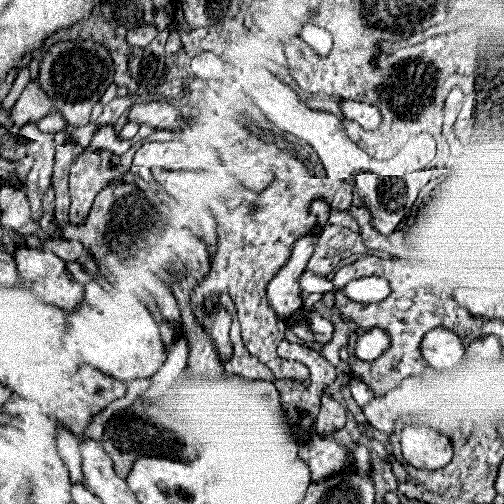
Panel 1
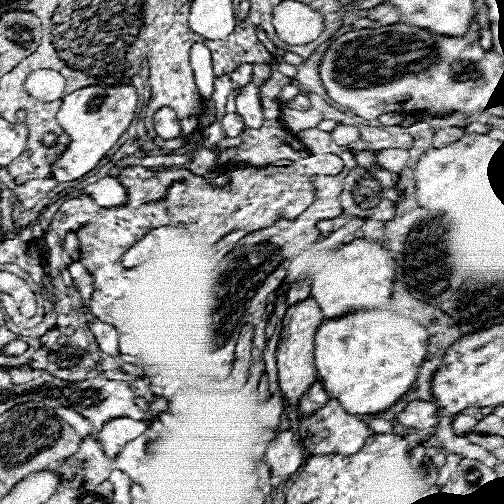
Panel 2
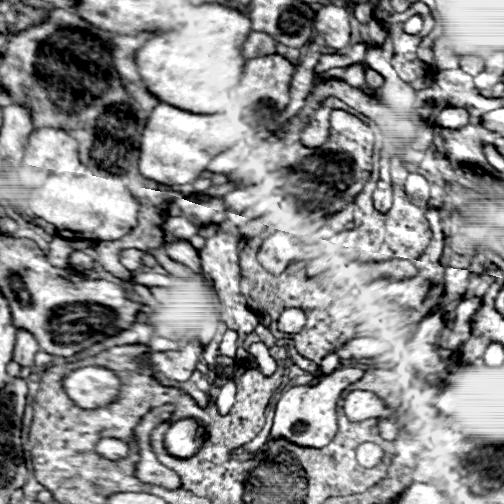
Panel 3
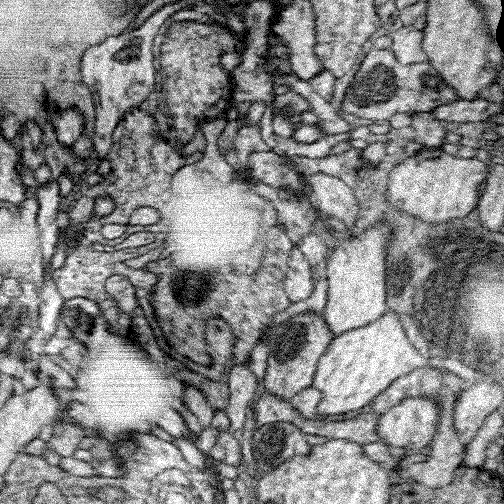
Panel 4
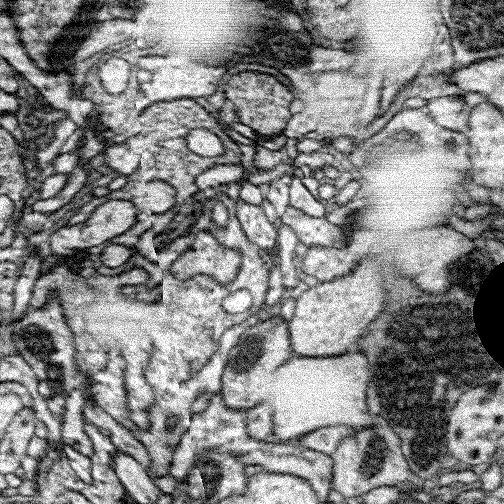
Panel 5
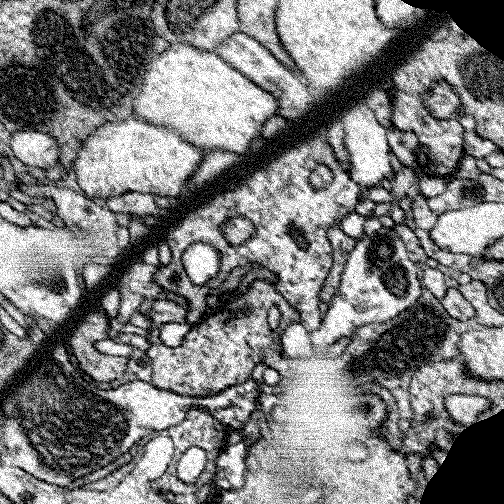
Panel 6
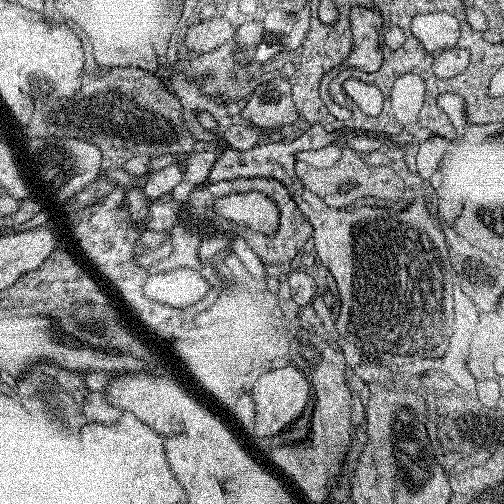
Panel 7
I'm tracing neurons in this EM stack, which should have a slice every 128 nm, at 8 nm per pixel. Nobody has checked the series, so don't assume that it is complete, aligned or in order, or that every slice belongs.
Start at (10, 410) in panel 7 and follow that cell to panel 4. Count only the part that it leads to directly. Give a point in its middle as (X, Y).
(319, 502)

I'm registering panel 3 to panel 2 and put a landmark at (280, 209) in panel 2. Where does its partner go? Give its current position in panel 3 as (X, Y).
(273, 255)

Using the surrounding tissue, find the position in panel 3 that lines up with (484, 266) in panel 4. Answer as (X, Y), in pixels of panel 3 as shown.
(21, 84)

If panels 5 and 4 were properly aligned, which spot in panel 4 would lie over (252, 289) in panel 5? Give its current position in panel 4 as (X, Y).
(279, 266)

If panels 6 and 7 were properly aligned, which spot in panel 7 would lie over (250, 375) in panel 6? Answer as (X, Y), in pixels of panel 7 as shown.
(229, 178)

